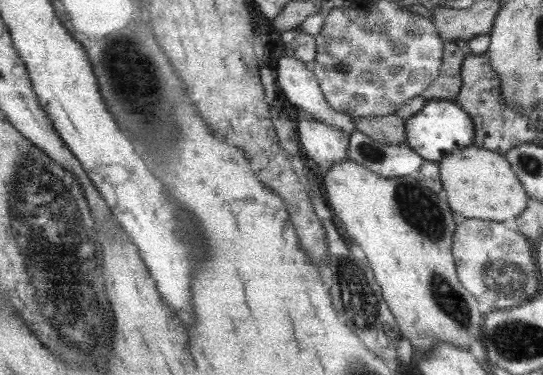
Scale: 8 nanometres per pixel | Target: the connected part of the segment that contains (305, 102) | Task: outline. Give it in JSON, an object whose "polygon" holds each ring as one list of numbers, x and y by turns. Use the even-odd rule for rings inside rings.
{"polygon":[[287,53,278,62,277,78,279,86,282,88,285,96,301,113,310,113,316,120,334,125,336,128,344,130,345,133,352,134,357,128,354,122,354,117,344,112,338,112,329,102,326,100,323,88,319,83,318,77,315,75,311,65,298,60,298,57]]}

